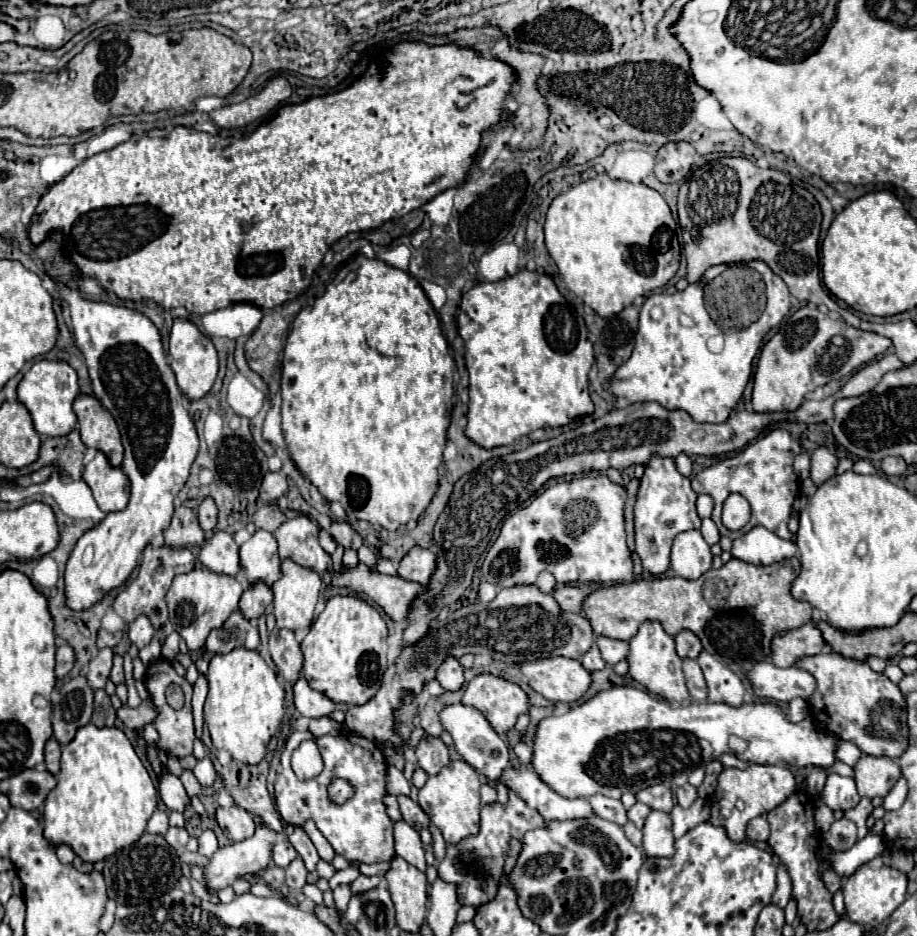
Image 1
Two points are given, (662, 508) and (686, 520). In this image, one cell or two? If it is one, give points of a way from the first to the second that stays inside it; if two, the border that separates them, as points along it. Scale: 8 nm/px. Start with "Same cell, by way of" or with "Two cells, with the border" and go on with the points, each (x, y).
Same cell, by way of (675, 511)

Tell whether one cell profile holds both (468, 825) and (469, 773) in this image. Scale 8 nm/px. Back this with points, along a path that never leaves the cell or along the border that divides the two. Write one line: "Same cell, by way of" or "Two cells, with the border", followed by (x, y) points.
Same cell, by way of (467, 820)

